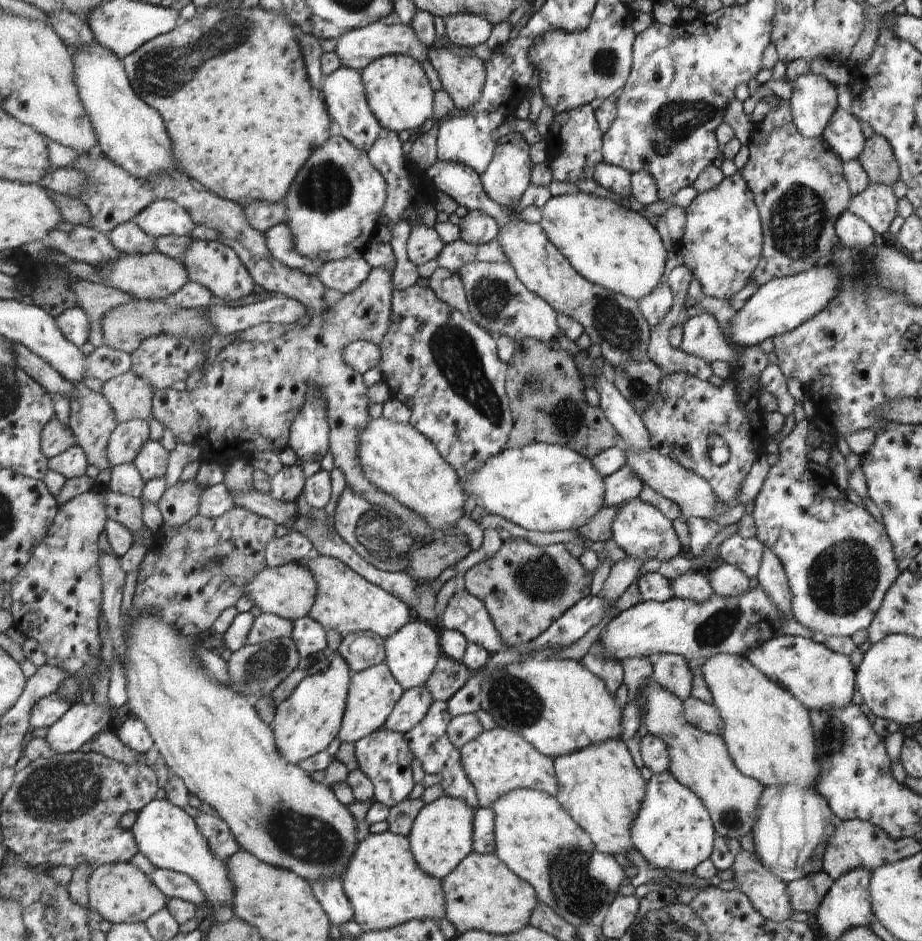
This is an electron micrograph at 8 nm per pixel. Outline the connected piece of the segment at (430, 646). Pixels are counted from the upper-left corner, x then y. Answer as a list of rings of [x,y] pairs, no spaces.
[[[412,620],[405,624],[396,634],[386,637],[386,664],[396,677],[398,684],[406,690],[425,686],[430,675],[436,670],[436,662],[440,656],[438,634],[420,620]]]

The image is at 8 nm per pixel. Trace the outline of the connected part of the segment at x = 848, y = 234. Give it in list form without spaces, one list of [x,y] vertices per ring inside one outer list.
[[[849,210],[844,211],[835,224],[835,231],[840,244],[851,248],[862,248],[879,243],[876,234],[870,225],[859,216],[852,214]]]

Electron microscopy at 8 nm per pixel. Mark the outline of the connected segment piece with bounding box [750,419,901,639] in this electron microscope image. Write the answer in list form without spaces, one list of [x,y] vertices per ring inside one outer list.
[[[806,419],[795,422],[793,430],[791,430],[780,442],[778,461],[770,467],[764,480],[758,496],[754,500],[753,507],[751,508],[752,518],[754,518],[756,526],[755,537],[765,546],[769,548],[773,553],[776,553],[777,557],[782,561],[785,567],[785,572],[788,574],[789,587],[792,589],[793,600],[792,610],[793,618],[800,622],[802,626],[809,628],[818,638],[824,639],[829,636],[841,636],[851,637],[857,630],[864,630],[870,626],[872,619],[880,605],[882,604],[884,595],[889,591],[889,588],[896,582],[899,571],[899,564],[896,558],[896,553],[893,551],[893,544],[890,544],[890,539],[886,536],[884,526],[880,524],[866,509],[864,506],[857,506],[852,503],[846,496],[846,492],[840,489],[840,487],[833,484],[832,480],[828,477],[824,477],[818,473],[815,473],[809,468],[808,460],[808,444],[806,440],[810,436],[808,430],[808,421]]]

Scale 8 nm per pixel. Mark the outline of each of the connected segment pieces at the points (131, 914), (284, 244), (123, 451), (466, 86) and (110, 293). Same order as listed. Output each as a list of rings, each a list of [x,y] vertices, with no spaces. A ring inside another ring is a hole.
[[[133,861],[108,863],[97,868],[90,877],[91,908],[95,917],[118,923],[147,923],[157,912],[164,910],[169,896]]]
[[[280,223],[265,232],[268,250],[274,258],[280,260],[285,267],[299,270],[300,272],[316,275],[321,270],[324,262],[300,254],[296,249],[294,234],[286,223]]]
[[[132,419],[119,423],[110,441],[109,457],[112,468],[116,465],[134,464],[145,444],[150,442],[150,422],[144,419]]]
[[[435,37],[429,50],[429,61],[438,73],[442,90],[453,98],[456,109],[468,110],[484,92],[484,64],[477,56],[458,56]]]
[[[79,281],[74,284],[77,292],[77,306],[82,306],[89,313],[93,324],[93,332],[90,342],[95,348],[103,347],[107,344],[103,320],[105,316],[116,307],[130,304],[136,301],[133,294],[118,287],[106,285],[104,283],[94,283],[91,281]]]

